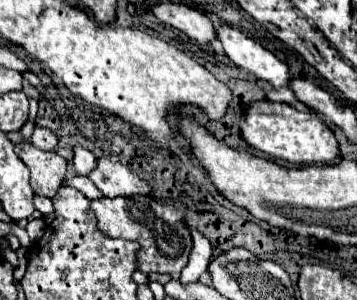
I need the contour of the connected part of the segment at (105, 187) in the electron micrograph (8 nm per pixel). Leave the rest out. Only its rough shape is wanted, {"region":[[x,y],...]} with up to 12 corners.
{"region":[[101,158],[89,178],[107,198],[153,196],[129,166]]}

